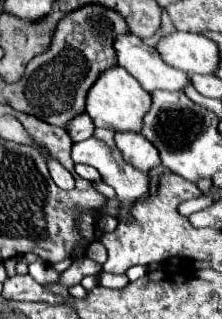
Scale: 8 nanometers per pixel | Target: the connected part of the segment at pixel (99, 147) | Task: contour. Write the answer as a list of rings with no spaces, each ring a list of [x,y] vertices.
[[[93,137],[79,141],[73,145],[71,157],[75,163],[95,167],[101,173],[103,181],[115,189],[117,197],[123,203],[119,211],[121,219],[129,219],[129,209],[133,201],[149,191],[149,173],[123,161],[121,153],[107,147],[103,141],[97,141]]]

